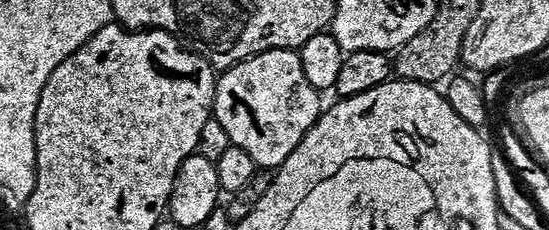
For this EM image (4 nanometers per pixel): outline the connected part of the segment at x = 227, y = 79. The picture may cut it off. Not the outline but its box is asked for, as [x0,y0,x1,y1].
[213,50,325,171]

